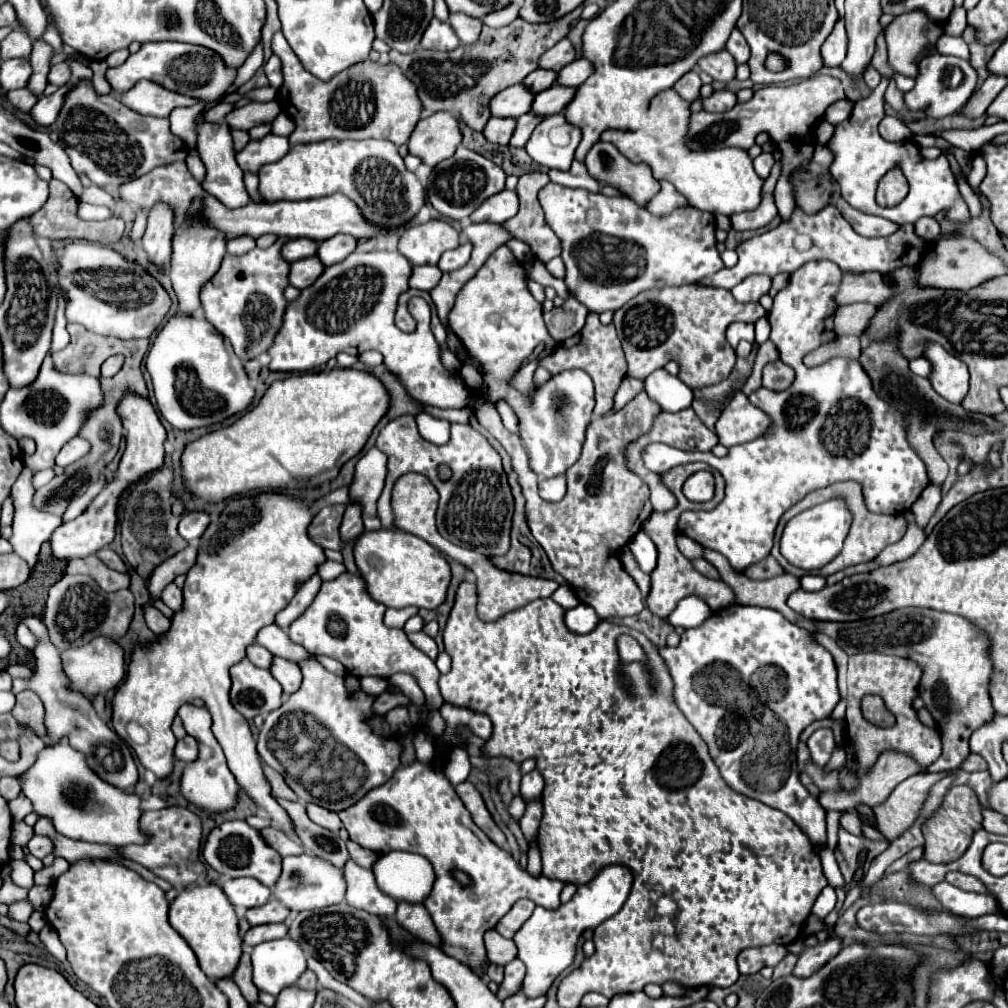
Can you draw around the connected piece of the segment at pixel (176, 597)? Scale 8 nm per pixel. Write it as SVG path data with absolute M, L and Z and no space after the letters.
M176 584L166 586L166 590L162 592L162 602L164 602L170 610L174 610L174 612L182 610L182 600L184 600L182 590L180 590Z

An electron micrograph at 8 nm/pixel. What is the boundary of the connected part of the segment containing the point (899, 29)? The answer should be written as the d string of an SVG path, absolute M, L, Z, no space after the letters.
M922 10L896 16L896 20L886 28L888 64L898 74L916 78L918 62L924 58L922 54L930 54L942 34L944 24L926 18Z

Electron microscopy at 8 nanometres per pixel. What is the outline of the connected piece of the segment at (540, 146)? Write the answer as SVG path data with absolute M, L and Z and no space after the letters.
M554 114L536 126L526 150L540 166L570 170L580 138L582 134L576 126L570 126L562 114Z

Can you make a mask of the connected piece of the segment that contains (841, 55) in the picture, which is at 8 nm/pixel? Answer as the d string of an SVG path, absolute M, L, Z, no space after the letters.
M840 18L832 34L822 44L824 66L840 66L842 60L846 58L846 46L848 46L848 38L846 38L846 28L844 28L844 18Z

